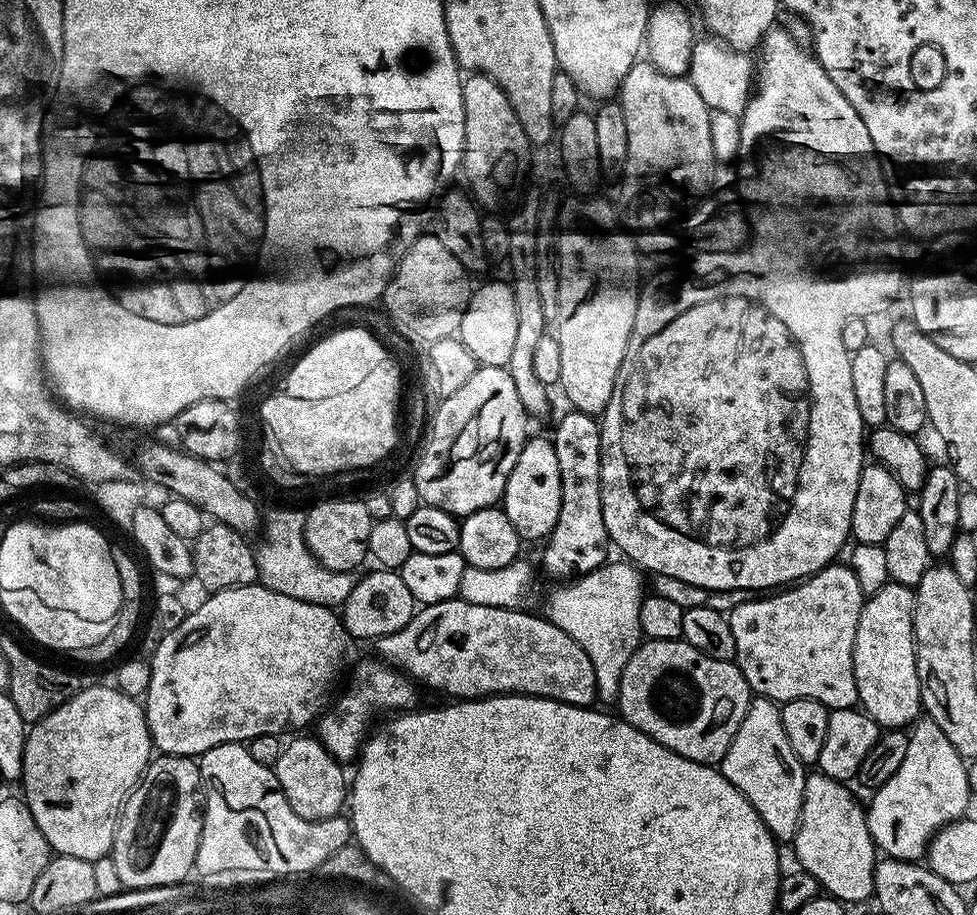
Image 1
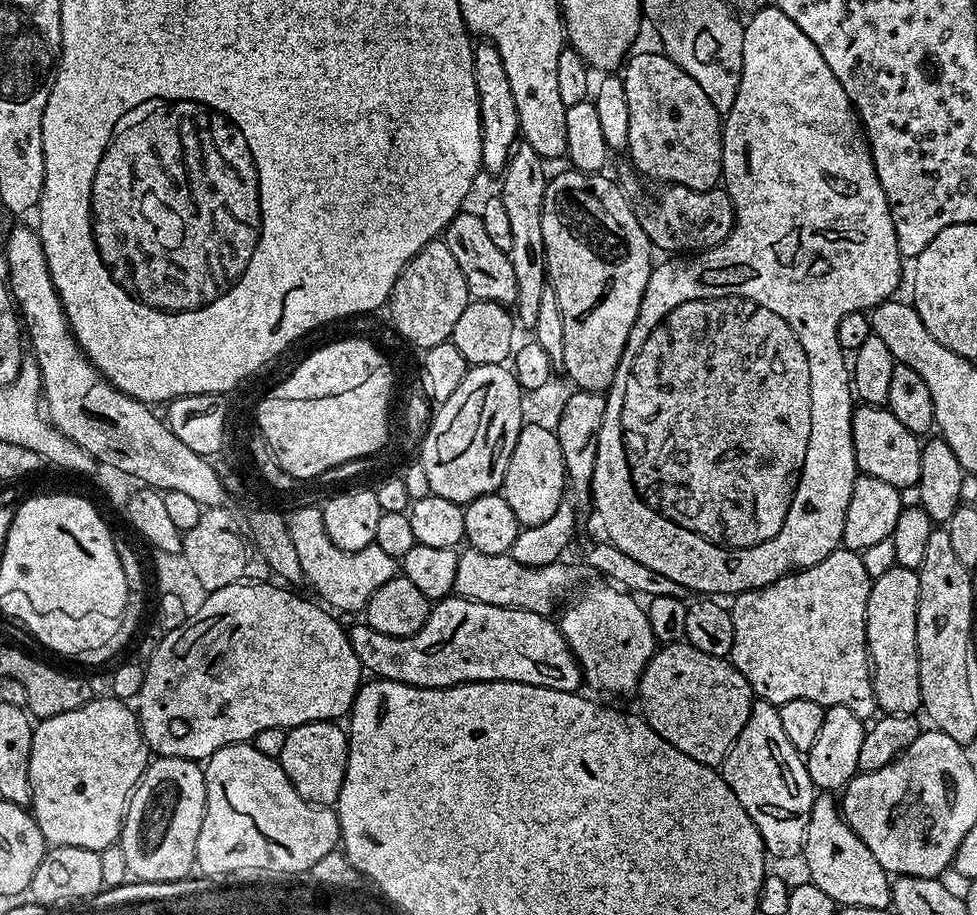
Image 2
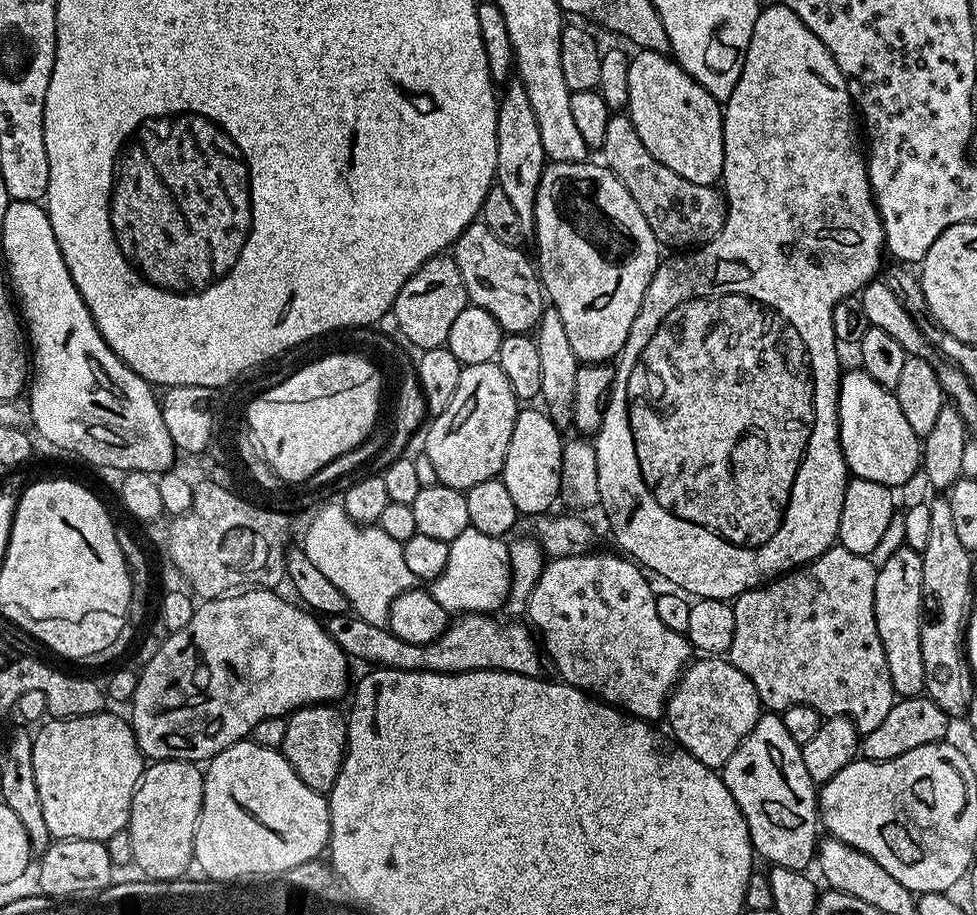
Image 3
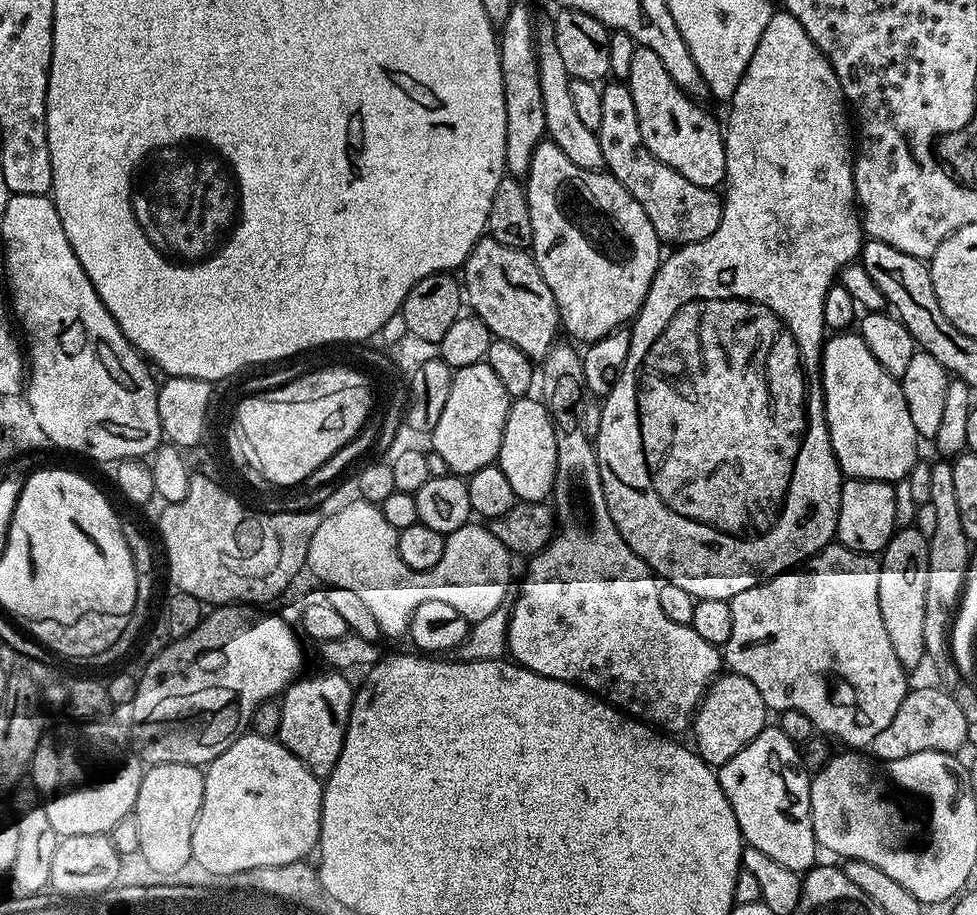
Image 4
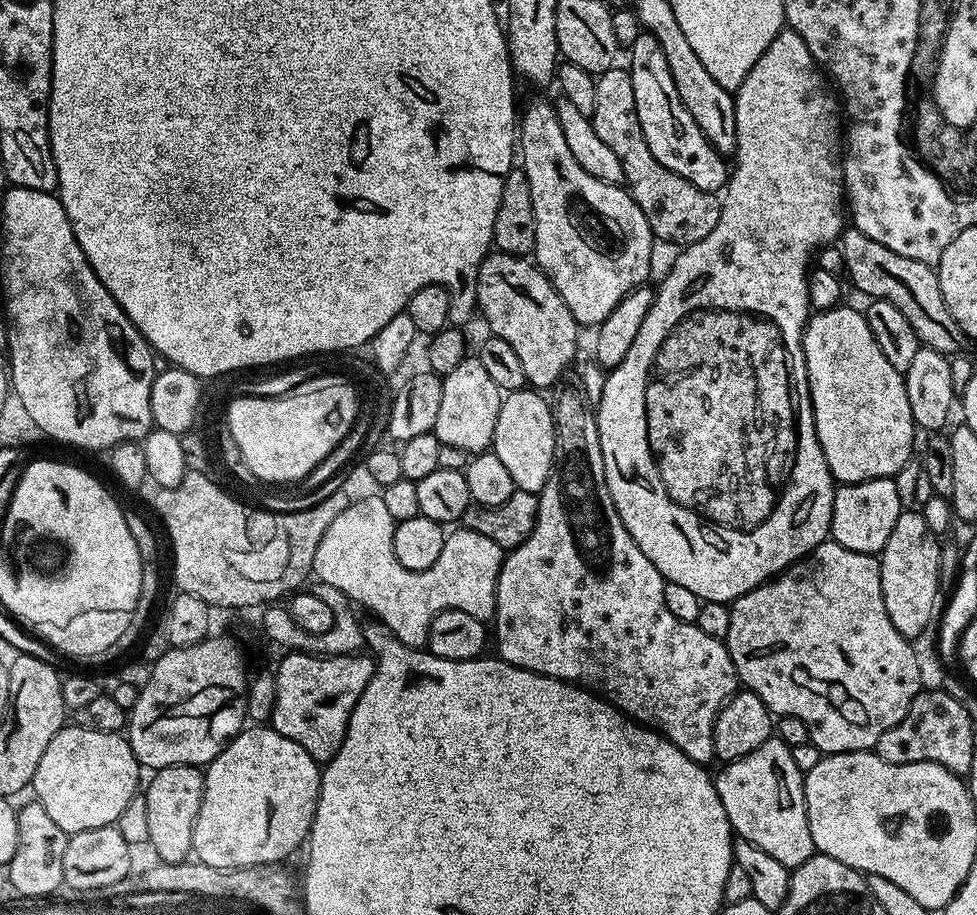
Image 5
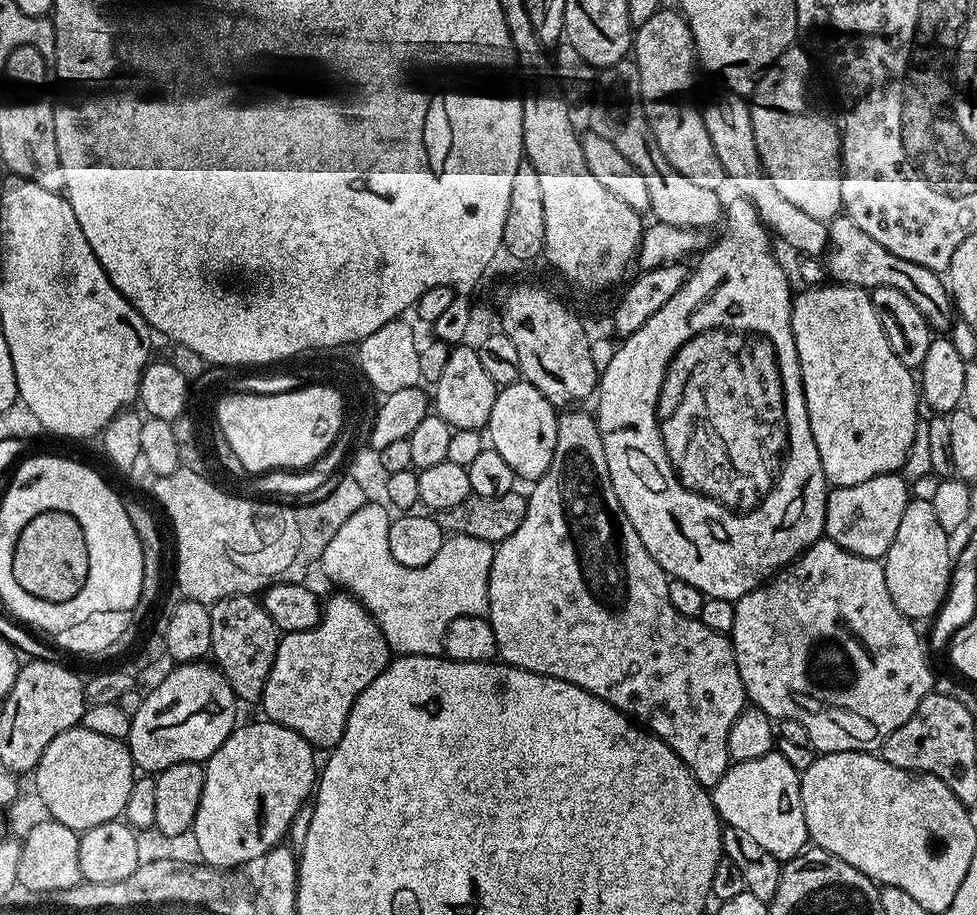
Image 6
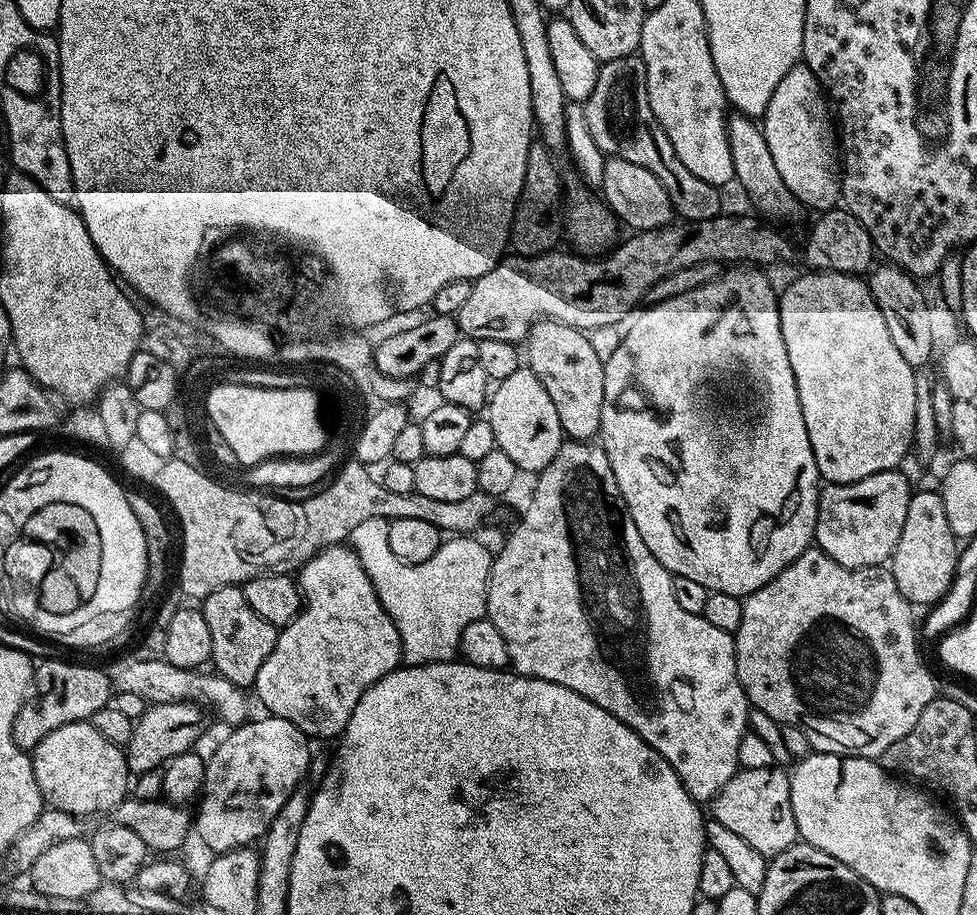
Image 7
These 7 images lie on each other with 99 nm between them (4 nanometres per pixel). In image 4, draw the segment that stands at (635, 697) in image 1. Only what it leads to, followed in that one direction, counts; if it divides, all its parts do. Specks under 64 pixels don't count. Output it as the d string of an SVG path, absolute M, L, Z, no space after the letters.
M729 671L721 674L713 680L708 693L700 702L700 707L696 710L696 715L692 717L691 735L696 735L695 751L706 763L719 766L742 746L746 746L759 734L769 723L770 710L762 702L762 694L758 694L758 689L750 678L742 678L738 673Z

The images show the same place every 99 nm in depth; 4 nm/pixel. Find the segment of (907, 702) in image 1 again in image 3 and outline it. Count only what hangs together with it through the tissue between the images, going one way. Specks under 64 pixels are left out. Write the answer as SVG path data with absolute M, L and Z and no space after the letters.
M907 546L894 550L894 554L890 554L890 558L886 558L886 562L876 569L874 622L878 626L878 638L882 638L890 682L900 698L918 696L924 692L924 663L920 641L920 614L923 607L921 553Z

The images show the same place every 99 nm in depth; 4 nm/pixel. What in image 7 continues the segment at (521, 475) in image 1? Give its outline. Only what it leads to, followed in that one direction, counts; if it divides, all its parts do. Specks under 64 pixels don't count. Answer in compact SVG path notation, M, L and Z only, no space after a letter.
M527 366L514 370L510 378L499 381L491 389L486 401L486 418L494 430L496 447L514 461L514 466L521 473L539 474L543 468L550 466L566 439L558 410L554 410L554 401L550 394L546 394L546 386L538 382Z

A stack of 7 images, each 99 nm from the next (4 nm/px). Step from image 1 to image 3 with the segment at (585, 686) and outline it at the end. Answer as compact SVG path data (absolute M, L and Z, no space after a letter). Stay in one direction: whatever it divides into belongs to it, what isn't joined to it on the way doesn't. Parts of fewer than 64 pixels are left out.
M351 611L327 617L323 621L323 626L347 657L353 661L365 660L366 663L372 664L368 666L419 672L502 670L523 676L540 676L542 648L533 629L524 622L505 622L503 619L500 619L501 621L496 619L500 618L479 612L457 615L437 640L426 645L402 642L393 636L387 627L370 626L370 622L366 622Z

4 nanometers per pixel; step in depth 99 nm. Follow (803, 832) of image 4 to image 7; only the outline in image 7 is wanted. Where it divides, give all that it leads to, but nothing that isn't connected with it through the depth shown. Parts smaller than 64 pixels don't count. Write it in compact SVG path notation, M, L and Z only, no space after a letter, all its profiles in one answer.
M773 766L762 770L745 768L737 771L726 786L711 801L711 819L722 822L734 834L742 834L754 850L763 856L774 857L790 845L797 843L798 833L794 822L794 810L790 806L790 776L787 771Z

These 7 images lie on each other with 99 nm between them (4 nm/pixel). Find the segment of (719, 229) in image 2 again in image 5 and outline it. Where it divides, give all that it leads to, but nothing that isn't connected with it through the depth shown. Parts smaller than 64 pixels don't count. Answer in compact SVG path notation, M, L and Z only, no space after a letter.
M613 66L595 77L596 108L590 117L594 134L602 138L618 154L627 187L638 202L642 214L646 214L652 235L657 241L669 240L672 244L687 246L702 242L714 226L718 226L721 197L715 192L707 192L694 186L686 178L666 170L650 154L638 122L634 102L634 82L627 67Z

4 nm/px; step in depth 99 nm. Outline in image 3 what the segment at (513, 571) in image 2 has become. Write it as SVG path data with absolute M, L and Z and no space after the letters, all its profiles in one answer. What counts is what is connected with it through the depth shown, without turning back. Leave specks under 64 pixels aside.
M468 527L458 534L448 546L446 570L437 580L431 581L430 591L433 598L440 603L450 614L467 614L479 612L481 614L496 614L504 607L507 594L511 589L510 558L507 557L508 545L501 537L482 534L482 530Z

